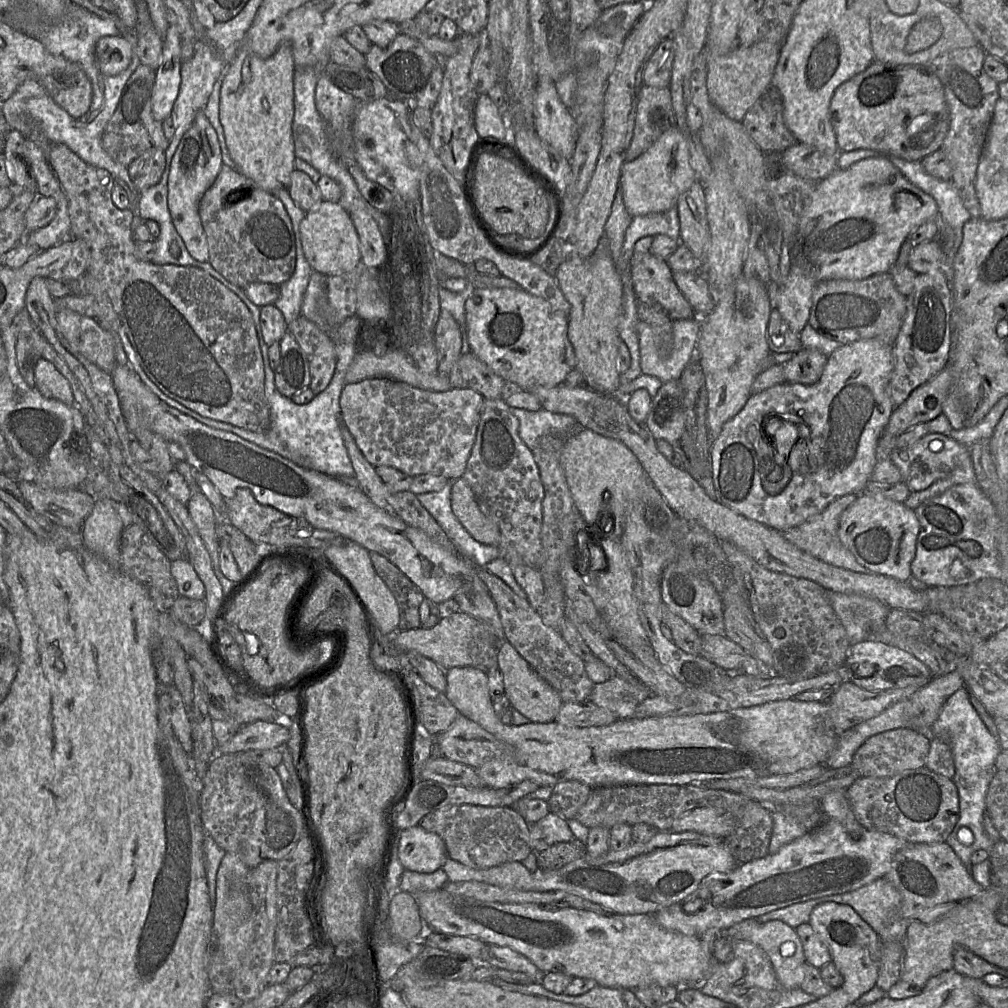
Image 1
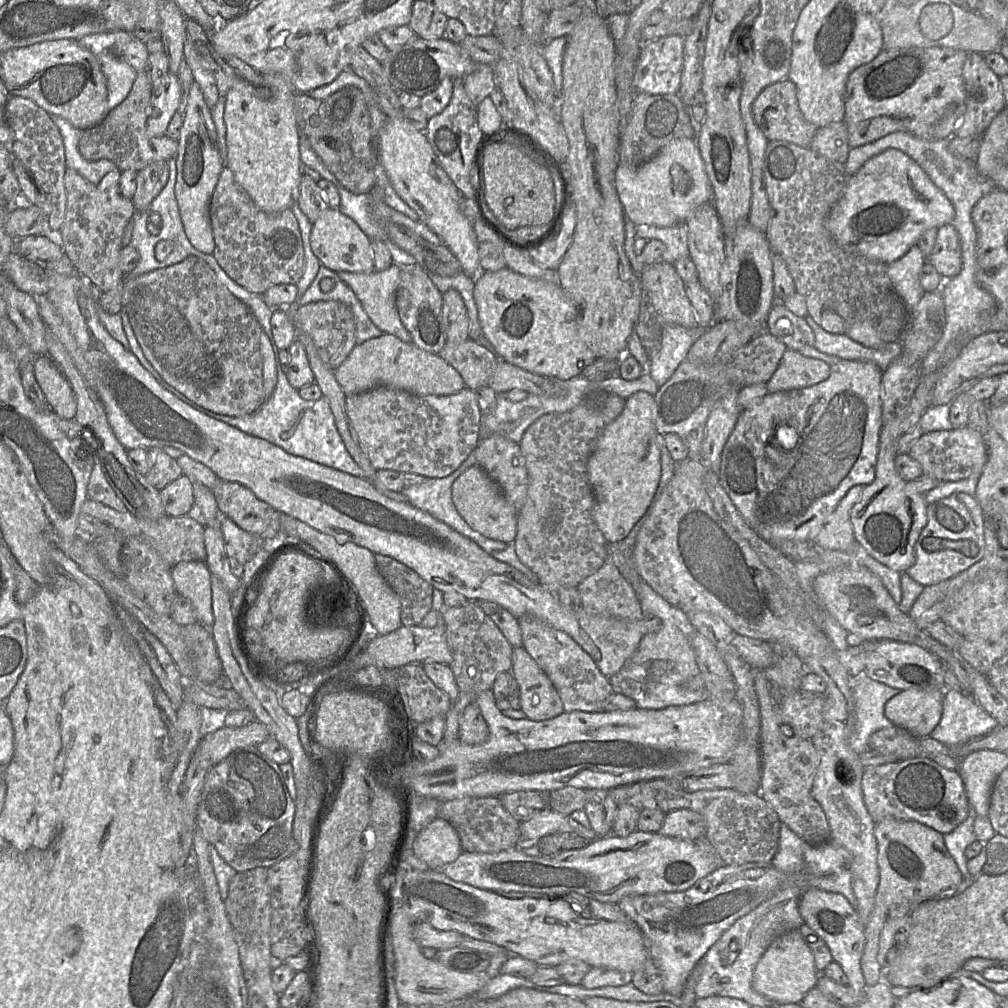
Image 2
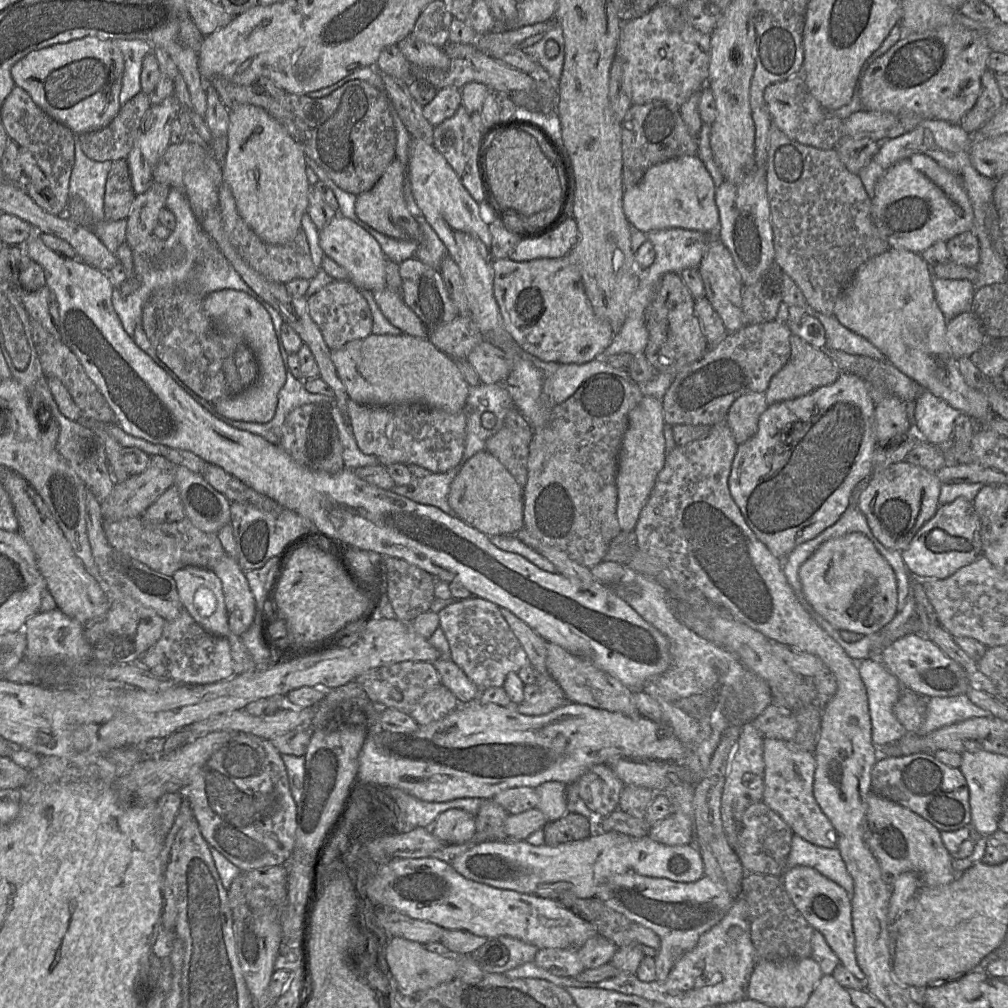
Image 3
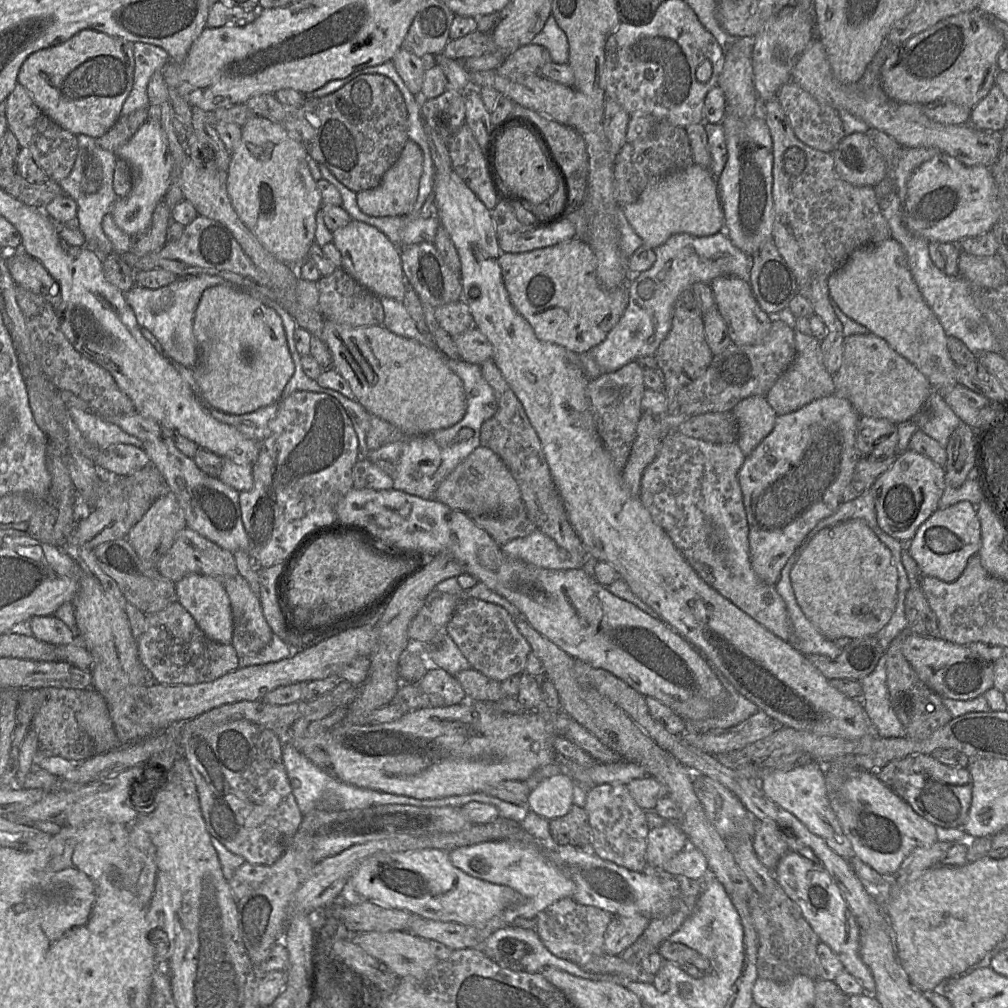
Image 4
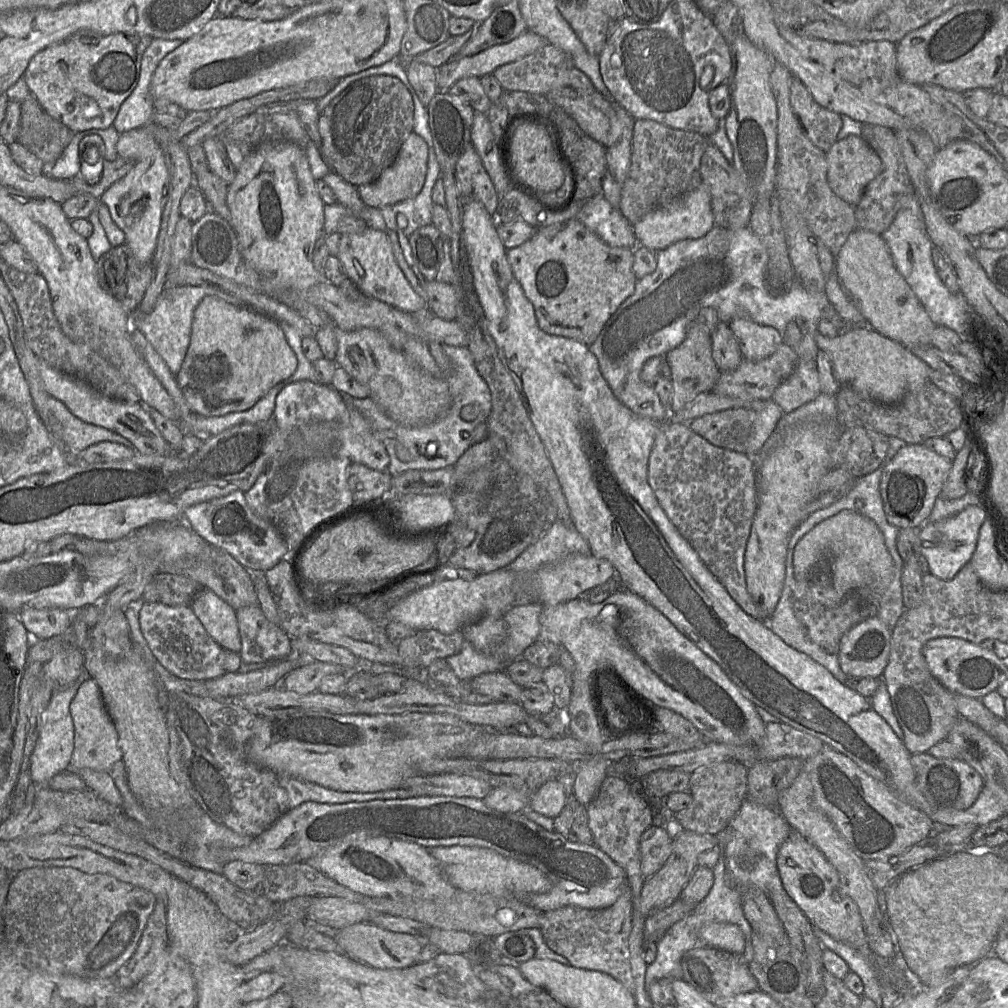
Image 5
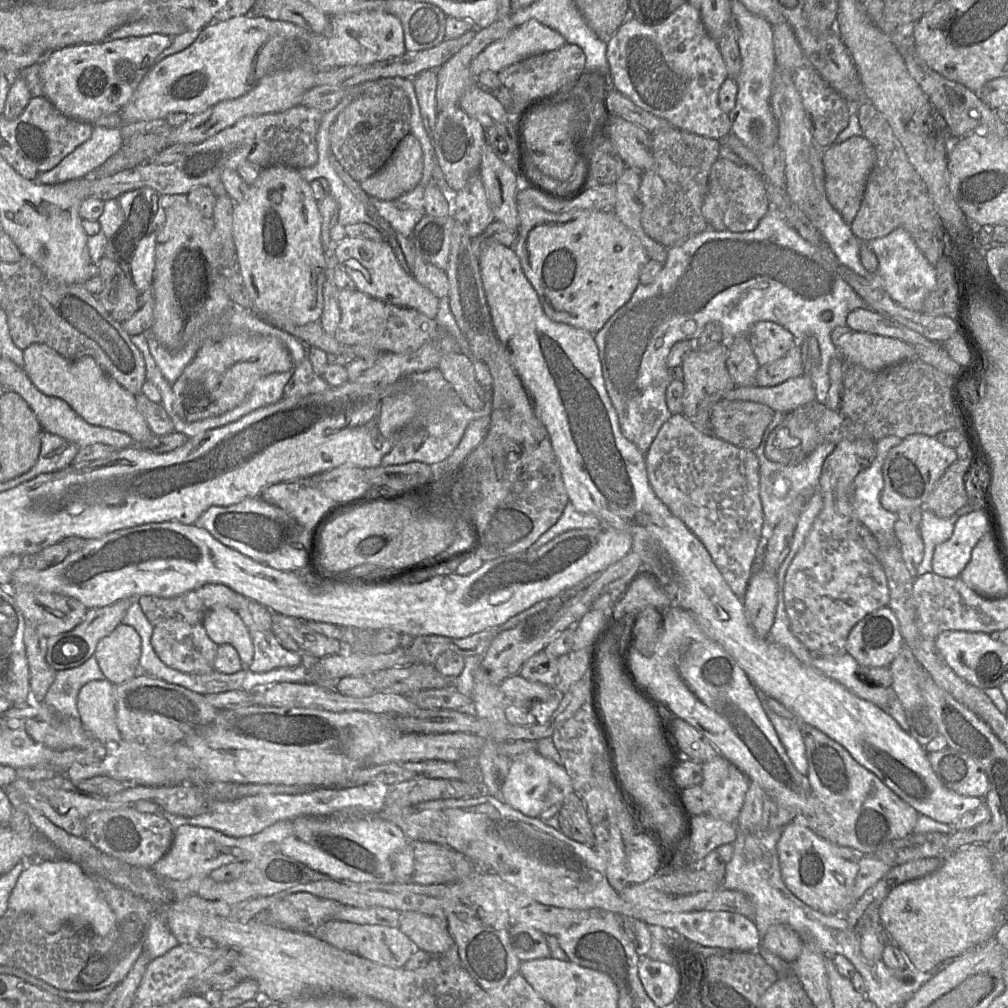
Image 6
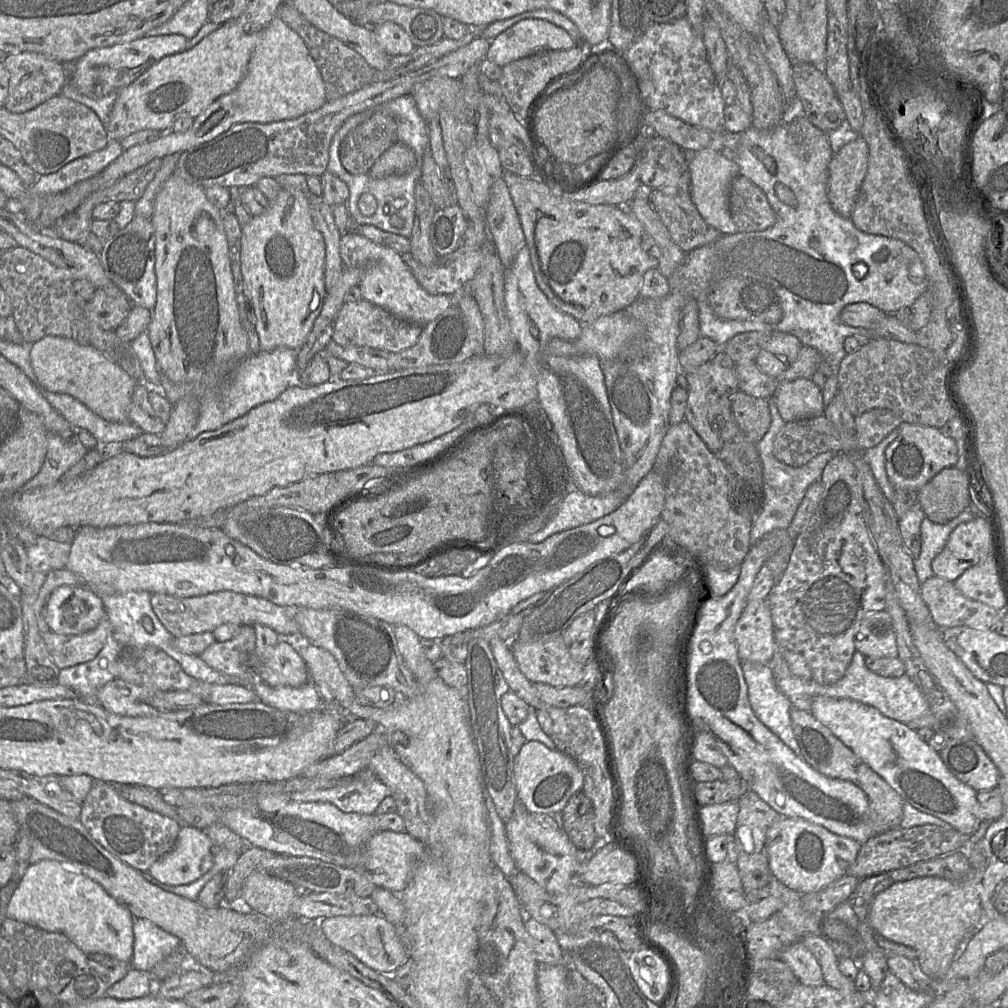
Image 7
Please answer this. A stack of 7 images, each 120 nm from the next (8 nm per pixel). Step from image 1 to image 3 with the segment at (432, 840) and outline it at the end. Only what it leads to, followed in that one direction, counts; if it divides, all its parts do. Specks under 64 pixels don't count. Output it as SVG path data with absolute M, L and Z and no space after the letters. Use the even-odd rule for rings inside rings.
M450 809L435 820L430 831L443 841L464 843L474 836L475 816L461 809Z

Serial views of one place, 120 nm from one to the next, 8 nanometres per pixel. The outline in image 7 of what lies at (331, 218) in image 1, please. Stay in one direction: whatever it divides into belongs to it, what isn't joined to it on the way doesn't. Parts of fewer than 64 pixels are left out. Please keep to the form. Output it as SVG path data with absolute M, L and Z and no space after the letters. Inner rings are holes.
M357 231L342 234L340 255L344 267L363 270L363 278L358 284L363 299L405 321L424 326L451 306L450 295L432 295L421 287L402 254L369 240Z

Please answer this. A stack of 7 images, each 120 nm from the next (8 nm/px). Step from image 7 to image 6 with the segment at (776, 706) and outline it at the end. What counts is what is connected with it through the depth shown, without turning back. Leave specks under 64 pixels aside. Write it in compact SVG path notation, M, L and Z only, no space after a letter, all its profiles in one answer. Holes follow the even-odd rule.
M765 706L764 710L792 764L799 773L807 775L808 764L805 744L799 729L799 720L783 718Z

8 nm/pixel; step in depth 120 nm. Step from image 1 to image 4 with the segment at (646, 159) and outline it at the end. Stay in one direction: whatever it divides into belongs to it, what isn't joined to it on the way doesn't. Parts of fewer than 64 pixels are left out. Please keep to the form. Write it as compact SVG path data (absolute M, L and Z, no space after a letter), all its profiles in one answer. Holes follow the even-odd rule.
M696 163L686 169L652 180L638 200L623 206L623 211L644 244L653 249L677 233L704 237L724 230L725 219L717 181L708 169Z

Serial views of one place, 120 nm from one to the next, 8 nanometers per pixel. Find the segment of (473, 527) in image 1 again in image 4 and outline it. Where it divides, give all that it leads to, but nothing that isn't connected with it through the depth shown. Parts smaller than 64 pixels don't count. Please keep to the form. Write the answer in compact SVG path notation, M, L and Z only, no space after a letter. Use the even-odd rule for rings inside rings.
M481 445L438 486L435 500L469 516L513 516L523 505L519 486L510 470L495 452Z

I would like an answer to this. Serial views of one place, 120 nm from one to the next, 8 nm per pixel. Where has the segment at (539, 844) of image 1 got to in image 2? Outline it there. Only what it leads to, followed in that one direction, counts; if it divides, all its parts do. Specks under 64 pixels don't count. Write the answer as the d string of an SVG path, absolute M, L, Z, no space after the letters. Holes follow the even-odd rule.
M547 807L528 821L520 823L516 848L528 849L537 845L542 837L556 832L576 832L590 841L596 837L591 828L585 828L571 818Z

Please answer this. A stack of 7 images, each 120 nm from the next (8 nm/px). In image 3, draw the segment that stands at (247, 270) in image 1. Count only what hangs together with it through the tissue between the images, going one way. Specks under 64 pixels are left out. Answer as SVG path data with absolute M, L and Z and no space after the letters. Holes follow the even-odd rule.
M225 181L218 187L217 209L220 213L223 230L230 244L255 271L267 279L283 284L296 278L311 280L315 277L318 267L312 261L307 236L302 228L299 229L291 242L284 245L273 245L262 241L238 213L234 196Z

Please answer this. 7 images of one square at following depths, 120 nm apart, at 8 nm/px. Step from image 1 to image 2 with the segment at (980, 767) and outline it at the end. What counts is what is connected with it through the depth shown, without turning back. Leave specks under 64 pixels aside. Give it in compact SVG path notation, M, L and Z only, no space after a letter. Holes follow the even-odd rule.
M946 688L941 719L929 737L956 746L990 732L997 725L996 719L971 696ZM969 803L969 812L967 818L952 832L943 835L946 848L950 853L950 855L952 856L952 858L954 859L955 863L957 864L963 876L962 884L959 887L951 888L951 889L958 889L958 893L964 891L974 880L974 878L971 876L970 872L967 869L967 858L965 856L965 849L968 845L976 841L976 835L974 832L974 820L976 819L977 816L978 815L975 809Z

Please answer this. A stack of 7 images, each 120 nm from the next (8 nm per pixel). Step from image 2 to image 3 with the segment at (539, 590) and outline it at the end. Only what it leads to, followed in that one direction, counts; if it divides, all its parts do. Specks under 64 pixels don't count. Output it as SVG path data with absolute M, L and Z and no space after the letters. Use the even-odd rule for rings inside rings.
M36 229L23 246L28 255L43 268L45 285L55 295L62 341L77 357L87 376L107 401L114 413L114 423L127 434L169 448L188 450L205 462L221 467L247 487L271 498L284 509L308 519L315 528L341 541L344 547L396 557L440 581L462 584L472 595L511 611L548 642L561 646L573 655L591 660L632 691L641 690L647 681L669 668L671 656L666 637L618 597L612 587L598 581L582 582L557 572L542 570L519 554L499 549L488 535L458 516L450 516L437 507L419 504L391 490L371 485L349 468L334 474L310 470L297 463L281 446L218 419L197 403L126 333L113 308L114 285L107 273L77 257L61 256L43 243Z

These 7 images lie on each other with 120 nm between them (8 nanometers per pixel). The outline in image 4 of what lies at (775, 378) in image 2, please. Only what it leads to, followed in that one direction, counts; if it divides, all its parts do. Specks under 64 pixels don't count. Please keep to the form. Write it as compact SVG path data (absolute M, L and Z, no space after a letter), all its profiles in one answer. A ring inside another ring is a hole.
M795 331L796 355L793 363L778 378L766 395L777 415L791 413L810 402L834 394L834 376L825 368L820 341L815 337Z

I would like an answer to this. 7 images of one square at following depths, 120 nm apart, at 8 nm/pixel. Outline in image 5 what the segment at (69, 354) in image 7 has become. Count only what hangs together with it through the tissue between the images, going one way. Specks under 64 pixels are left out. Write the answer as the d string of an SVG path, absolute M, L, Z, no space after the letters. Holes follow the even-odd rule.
M39 360L39 370L45 390L63 402L72 414L84 422L114 431L134 444L134 450L143 455L167 455L173 451L155 426L142 403L125 403L110 399L83 380L60 373Z

